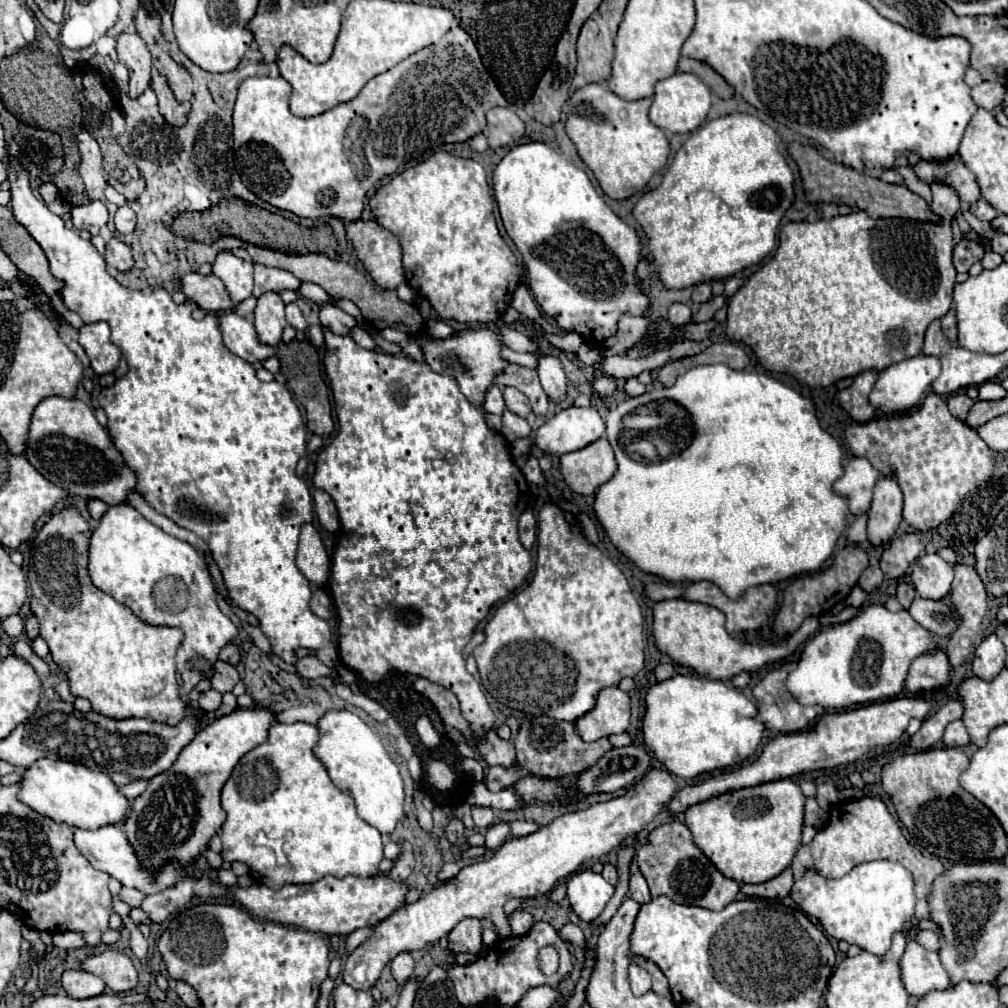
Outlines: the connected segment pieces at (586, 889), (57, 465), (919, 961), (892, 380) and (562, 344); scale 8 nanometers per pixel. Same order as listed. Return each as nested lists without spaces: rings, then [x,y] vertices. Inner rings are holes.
[[[590,869],[574,873],[568,879],[570,907],[584,921],[596,919],[604,911],[612,895],[614,895],[614,887],[602,875]]]
[[[46,397],[38,403],[32,415],[26,459],[40,475],[70,495],[100,499],[106,505],[120,505],[128,501],[130,493],[138,491],[136,473],[124,463],[92,409],[76,397]]]
[[[908,941],[900,959],[900,977],[908,995],[922,997],[932,989],[948,989],[950,979],[944,971],[938,953],[926,951],[916,941]]]
[[[916,355],[898,363],[892,363],[890,367],[882,369],[878,373],[876,385],[870,393],[870,401],[872,405],[876,405],[876,409],[882,409],[886,413],[906,413],[914,407],[920,405],[924,393],[928,391],[930,383],[940,375],[940,361],[936,357],[926,357],[926,355]]]
[[[542,331],[542,335],[544,335],[552,345],[556,345],[556,347],[560,347],[560,349],[566,349],[566,351],[576,351],[576,349],[584,343],[584,339],[582,339],[578,333],[564,333],[562,337],[556,337],[556,335],[550,335],[550,333],[544,333],[544,331]]]

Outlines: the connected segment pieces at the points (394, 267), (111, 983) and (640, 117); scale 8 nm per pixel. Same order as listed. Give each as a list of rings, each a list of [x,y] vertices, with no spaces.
[[[374,219],[364,221],[352,221],[346,227],[346,237],[352,241],[352,247],[356,251],[356,257],[362,261],[364,269],[370,273],[370,277],[374,279],[374,283],[382,289],[396,289],[398,285],[404,283],[404,271],[402,271],[402,249],[398,239],[386,231],[384,227],[380,227]]]
[[[108,949],[102,955],[88,957],[82,969],[102,977],[106,987],[110,987],[114,993],[130,991],[138,985],[138,971],[134,961],[128,955],[114,949]]]
[[[588,83],[580,89],[576,89],[570,97],[570,115],[566,121],[566,133],[572,139],[572,143],[578,149],[580,159],[588,165],[588,169],[596,175],[602,191],[612,197],[612,199],[626,199],[634,195],[636,191],[644,189],[648,179],[660,171],[666,165],[670,145],[666,141],[666,135],[662,129],[650,123],[648,119],[648,109],[652,99],[640,99],[640,101],[624,101],[616,93],[612,93],[606,85],[602,83]]]

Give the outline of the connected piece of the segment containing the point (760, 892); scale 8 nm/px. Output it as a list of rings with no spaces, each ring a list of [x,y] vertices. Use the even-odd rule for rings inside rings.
[[[784,869],[778,877],[766,881],[766,883],[758,883],[758,885],[742,885],[742,893],[746,893],[748,897],[764,897],[764,899],[784,899],[790,889],[792,889],[792,869]]]

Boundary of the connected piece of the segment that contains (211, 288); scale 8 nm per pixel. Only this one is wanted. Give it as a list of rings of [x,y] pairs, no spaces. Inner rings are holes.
[[[188,273],[182,277],[182,283],[184,283],[184,295],[196,301],[206,311],[220,313],[236,309],[236,303],[228,297],[224,283],[216,275]]]

